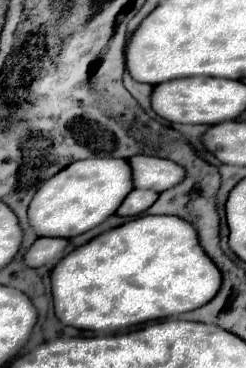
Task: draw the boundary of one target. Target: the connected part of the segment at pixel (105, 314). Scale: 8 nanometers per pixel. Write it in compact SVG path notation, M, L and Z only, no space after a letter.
M140 216L124 222L122 226L110 228L86 244L68 252L50 272L52 300L56 318L78 330L92 332L118 332L140 322L166 318L172 314L184 314L204 306L212 296L218 294L222 274L214 262L206 256L198 244L194 226L176 216Z

